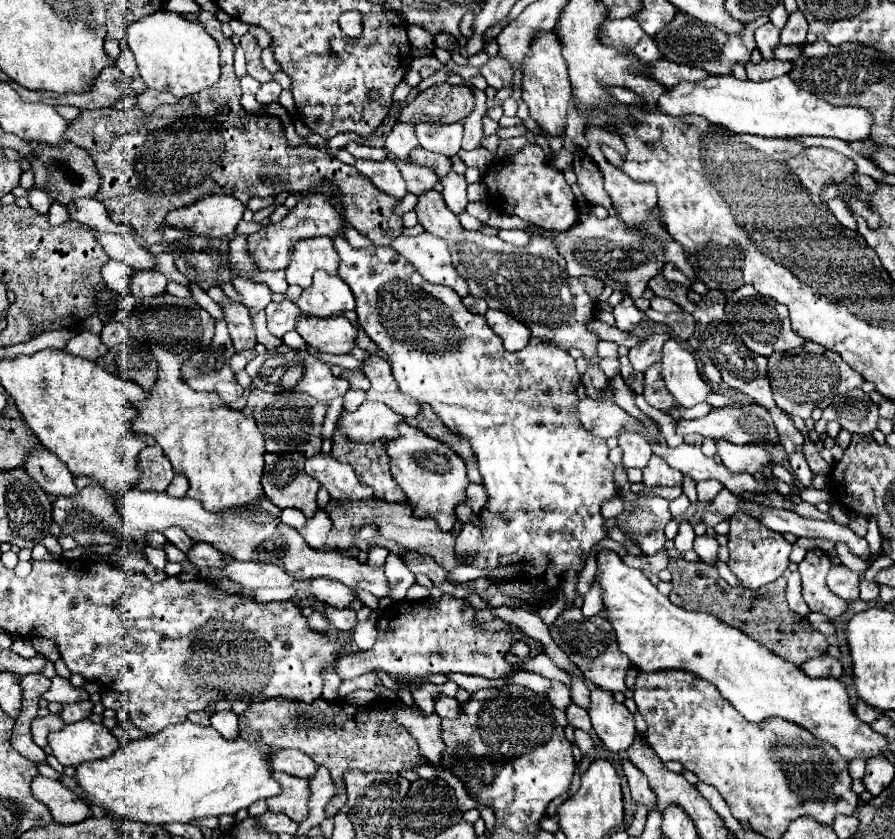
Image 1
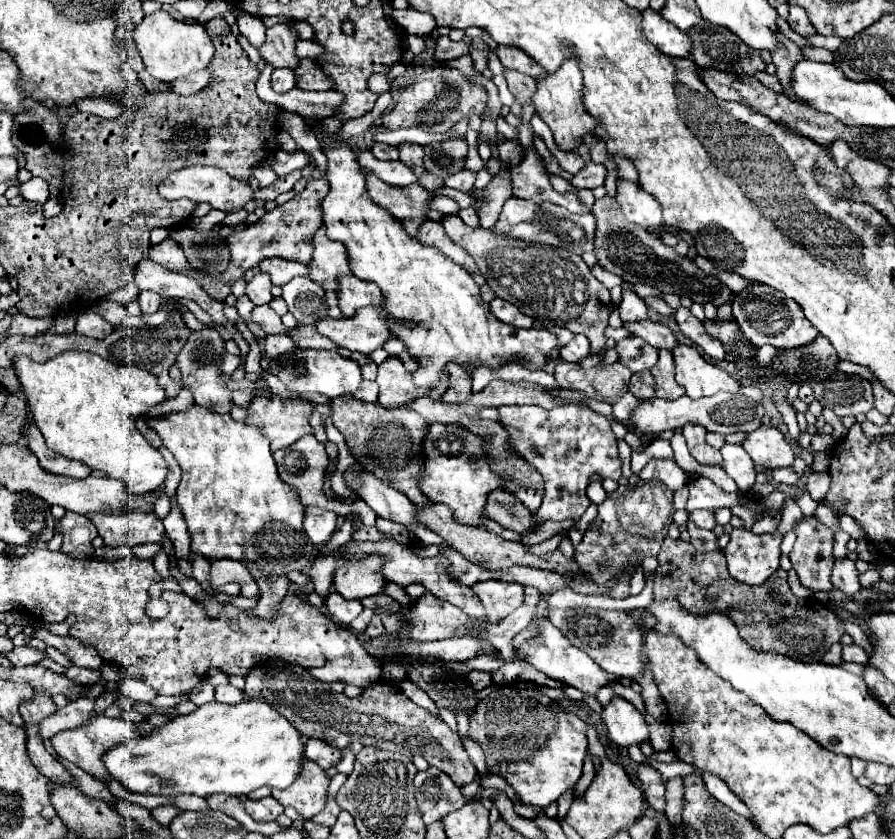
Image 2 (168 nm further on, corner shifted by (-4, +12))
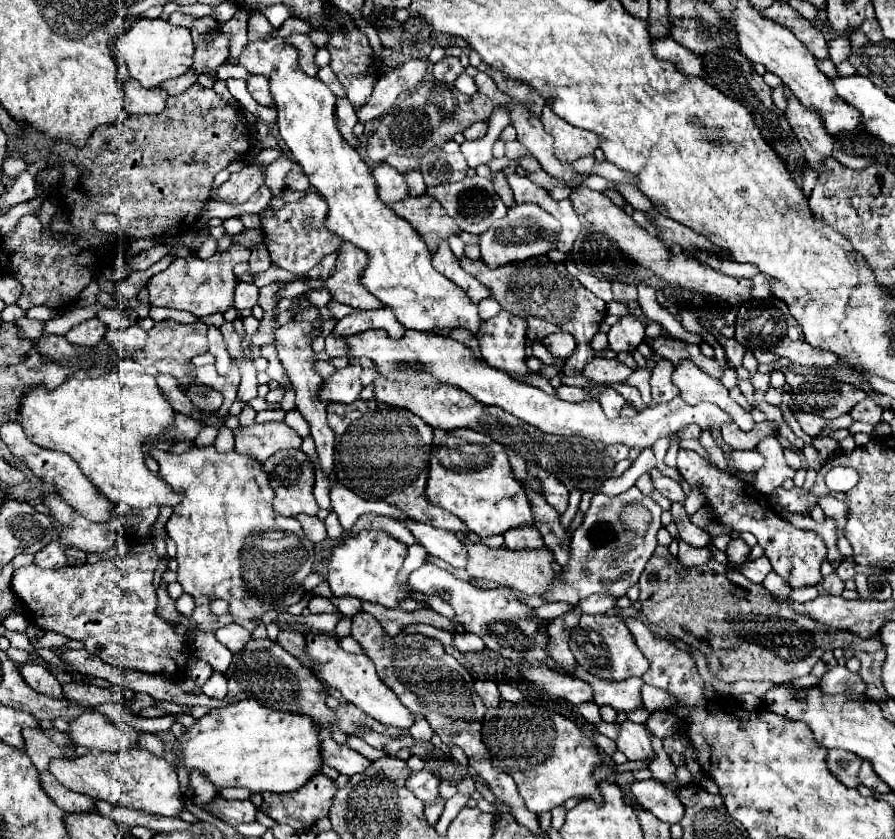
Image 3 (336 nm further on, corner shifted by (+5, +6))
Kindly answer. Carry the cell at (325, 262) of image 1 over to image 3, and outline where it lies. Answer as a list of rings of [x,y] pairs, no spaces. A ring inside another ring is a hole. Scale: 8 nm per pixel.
[[[343,242],[335,264],[335,276],[325,282],[325,288],[331,290],[335,302],[349,304],[359,310],[383,308],[385,304],[369,294],[365,286],[361,286],[361,266],[365,266],[363,250],[357,250],[357,246],[349,246],[349,242]]]

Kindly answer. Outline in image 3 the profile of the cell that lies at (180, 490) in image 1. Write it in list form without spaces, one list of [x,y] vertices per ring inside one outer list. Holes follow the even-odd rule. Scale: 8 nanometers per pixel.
[[[183,594],[177,602],[177,610],[179,610],[179,614],[183,614],[183,616],[191,616],[193,614],[193,608],[195,608],[195,602],[193,602],[193,598],[189,596],[189,594]]]

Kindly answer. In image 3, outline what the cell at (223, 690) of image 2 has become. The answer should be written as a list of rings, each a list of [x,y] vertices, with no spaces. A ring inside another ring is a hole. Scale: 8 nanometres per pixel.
[[[213,670],[211,678],[201,686],[203,694],[207,694],[209,698],[225,698],[227,696],[227,680],[221,672]]]

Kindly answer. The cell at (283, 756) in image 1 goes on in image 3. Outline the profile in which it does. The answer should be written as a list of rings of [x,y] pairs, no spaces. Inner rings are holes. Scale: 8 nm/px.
[[[333,738],[323,740],[321,744],[321,754],[323,754],[323,764],[329,764],[333,768],[337,768],[341,774],[353,776],[353,774],[361,774],[371,766],[371,760],[365,758],[363,754],[359,754],[357,750],[349,748],[347,744],[339,744]]]

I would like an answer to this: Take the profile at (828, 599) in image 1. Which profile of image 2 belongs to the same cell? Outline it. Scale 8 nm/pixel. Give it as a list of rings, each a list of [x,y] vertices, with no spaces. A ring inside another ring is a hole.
[[[812,516],[794,526],[794,532],[798,538],[790,560],[800,582],[812,592],[832,592],[834,586],[830,582],[830,572],[834,564],[834,534]]]

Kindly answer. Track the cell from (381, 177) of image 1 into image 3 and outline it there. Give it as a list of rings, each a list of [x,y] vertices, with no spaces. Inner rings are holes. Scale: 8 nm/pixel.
[[[379,164],[373,168],[373,178],[377,180],[379,186],[379,198],[385,204],[391,202],[399,202],[403,198],[409,196],[407,192],[407,184],[403,174],[399,174],[395,168],[391,168],[389,164]]]

